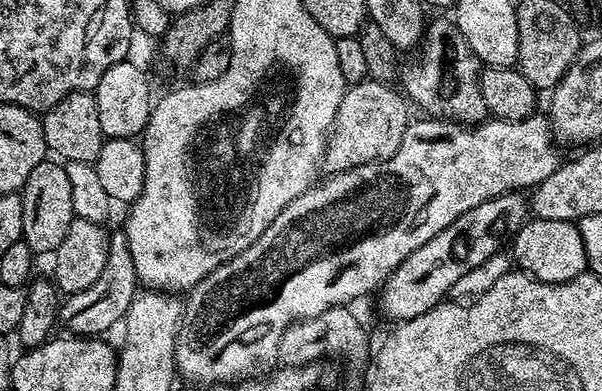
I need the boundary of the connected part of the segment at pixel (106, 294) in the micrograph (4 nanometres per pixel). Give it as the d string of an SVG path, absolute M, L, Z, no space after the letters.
M112 231L107 237L109 242L109 258L105 262L105 270L101 278L89 290L70 293L60 303L59 320L67 323L67 332L84 338L99 338L111 327L118 325L126 317L129 306L135 301L139 279L133 270L133 258L129 254L129 242L126 231Z

